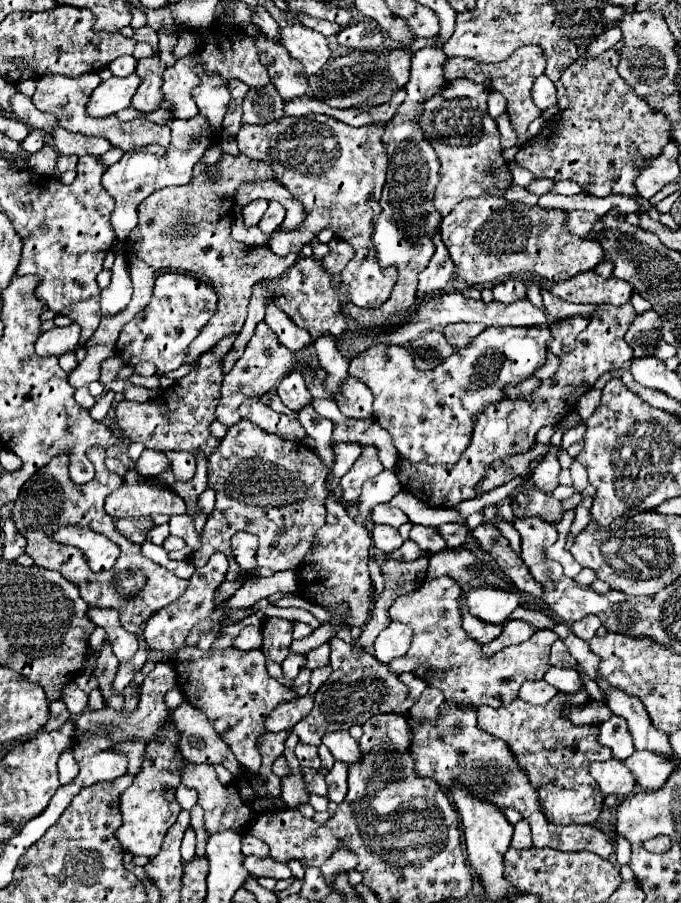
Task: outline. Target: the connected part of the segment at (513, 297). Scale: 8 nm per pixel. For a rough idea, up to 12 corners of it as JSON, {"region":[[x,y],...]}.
{"region":[[509,278],[493,288],[503,304],[525,300],[527,282]]}

